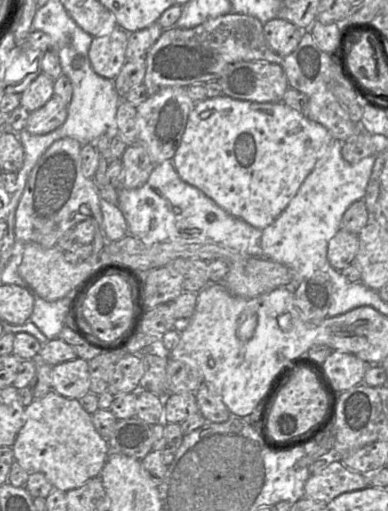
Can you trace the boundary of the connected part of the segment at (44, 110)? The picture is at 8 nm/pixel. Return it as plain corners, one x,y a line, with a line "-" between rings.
52,97
41,108
31,111
25,130
31,134
43,135
60,127
67,118
67,105

